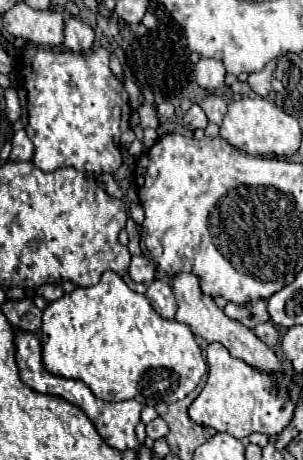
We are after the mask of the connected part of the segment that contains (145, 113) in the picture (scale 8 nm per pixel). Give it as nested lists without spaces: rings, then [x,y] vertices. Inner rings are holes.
[[[142,105],[138,107],[137,113],[139,114],[140,126],[143,129],[146,128],[154,128],[156,129],[159,126],[159,121],[156,115],[155,107],[146,107],[146,105]]]

